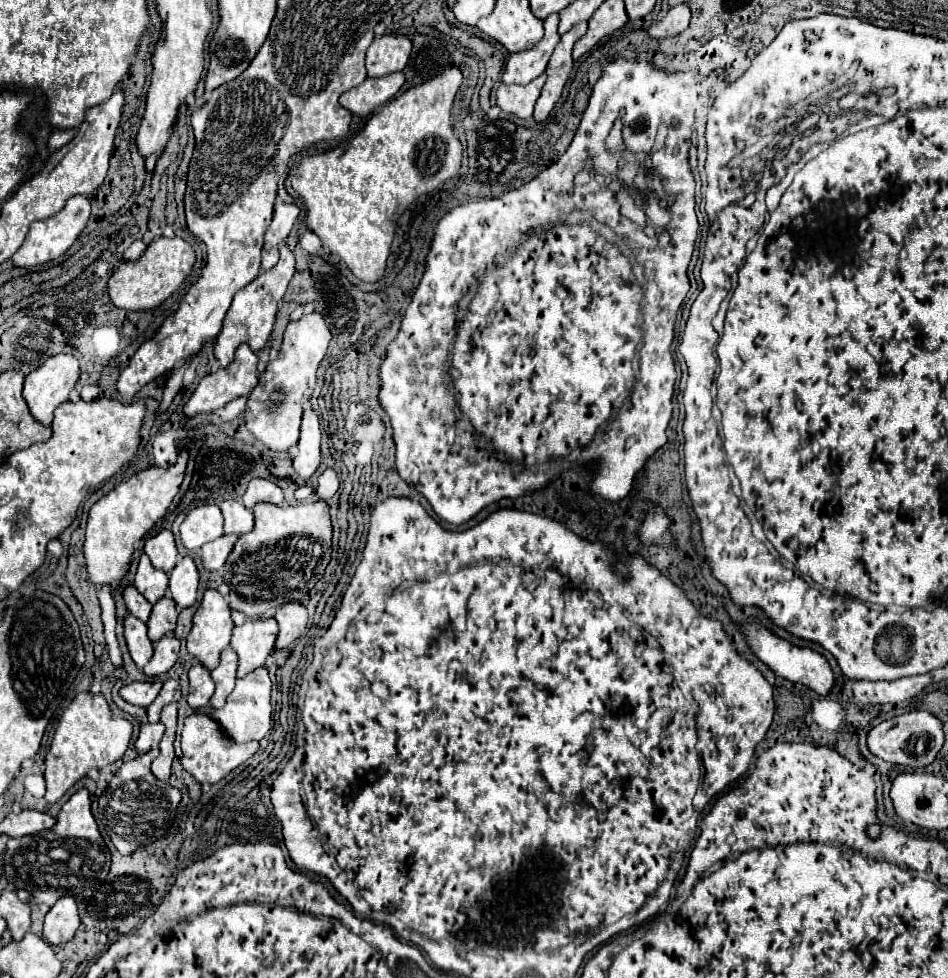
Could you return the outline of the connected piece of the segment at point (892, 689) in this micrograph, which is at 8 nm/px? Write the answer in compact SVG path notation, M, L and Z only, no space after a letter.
M932 674L908 676L898 680L858 680L854 682L854 696L862 704L896 704L914 698L922 688L932 684Z

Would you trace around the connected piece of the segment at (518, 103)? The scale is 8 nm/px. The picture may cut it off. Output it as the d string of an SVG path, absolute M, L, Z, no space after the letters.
M538 76L536 80L532 80L526 86L508 86L508 84L500 84L498 92L496 92L496 104L508 112L514 114L518 118L532 118L534 112L534 104L538 100L538 94L542 90L546 82L546 76Z

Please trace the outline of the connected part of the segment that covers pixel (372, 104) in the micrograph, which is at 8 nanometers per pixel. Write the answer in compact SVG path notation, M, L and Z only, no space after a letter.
M394 72L382 78L366 78L360 86L344 92L340 104L356 116L368 116L386 104L404 84L404 74Z

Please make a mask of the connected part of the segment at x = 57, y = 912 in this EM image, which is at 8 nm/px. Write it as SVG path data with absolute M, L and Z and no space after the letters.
M64 896L48 910L44 918L44 938L54 946L66 944L68 940L74 938L78 926L80 926L80 918L78 918L76 902L74 898Z

